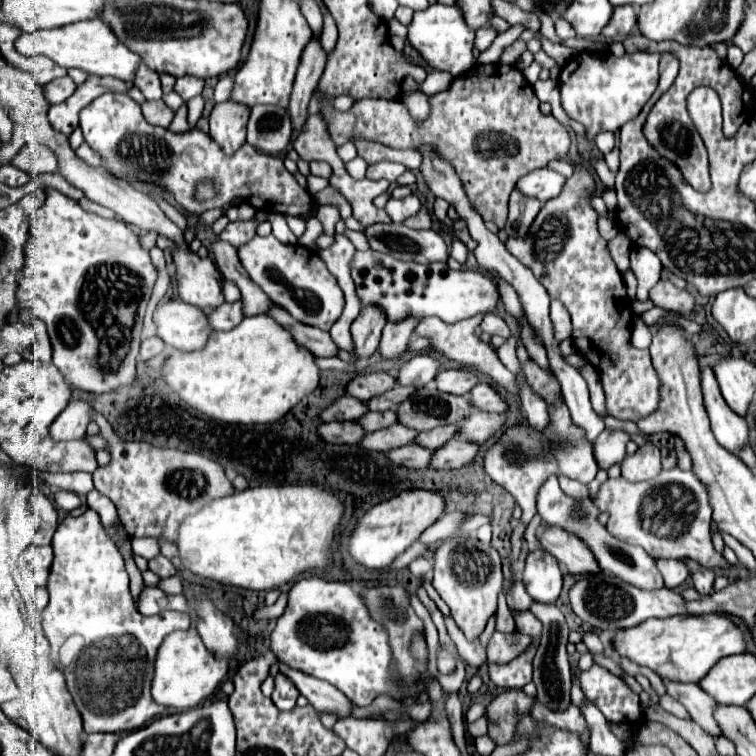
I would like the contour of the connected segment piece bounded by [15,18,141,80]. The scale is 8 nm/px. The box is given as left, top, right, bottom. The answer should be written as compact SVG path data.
M99 18L73 22L73 24L49 28L49 30L37 30L33 34L21 34L15 40L15 48L23 56L47 56L63 68L79 68L79 70L85 70L87 74L113 76L119 80L133 80L135 70L141 64L141 58L133 54L131 50L127 50L127 46L123 46L115 38L111 28Z

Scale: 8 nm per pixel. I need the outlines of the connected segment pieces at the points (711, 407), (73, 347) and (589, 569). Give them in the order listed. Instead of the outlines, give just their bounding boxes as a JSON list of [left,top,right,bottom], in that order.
[[701,366,749,454],[17,188,157,394],[539,528,601,574]]

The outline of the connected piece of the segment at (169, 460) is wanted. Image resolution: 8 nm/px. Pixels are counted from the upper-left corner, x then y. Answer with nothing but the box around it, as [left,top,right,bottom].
[91,412,235,542]

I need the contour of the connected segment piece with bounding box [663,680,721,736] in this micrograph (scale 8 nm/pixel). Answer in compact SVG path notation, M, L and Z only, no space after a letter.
M671 680L663 682L667 686L667 694L679 700L687 708L693 722L697 722L703 730L711 732L713 736L721 736L721 728L713 718L717 704L709 694L699 690L699 686L693 682L671 682Z

